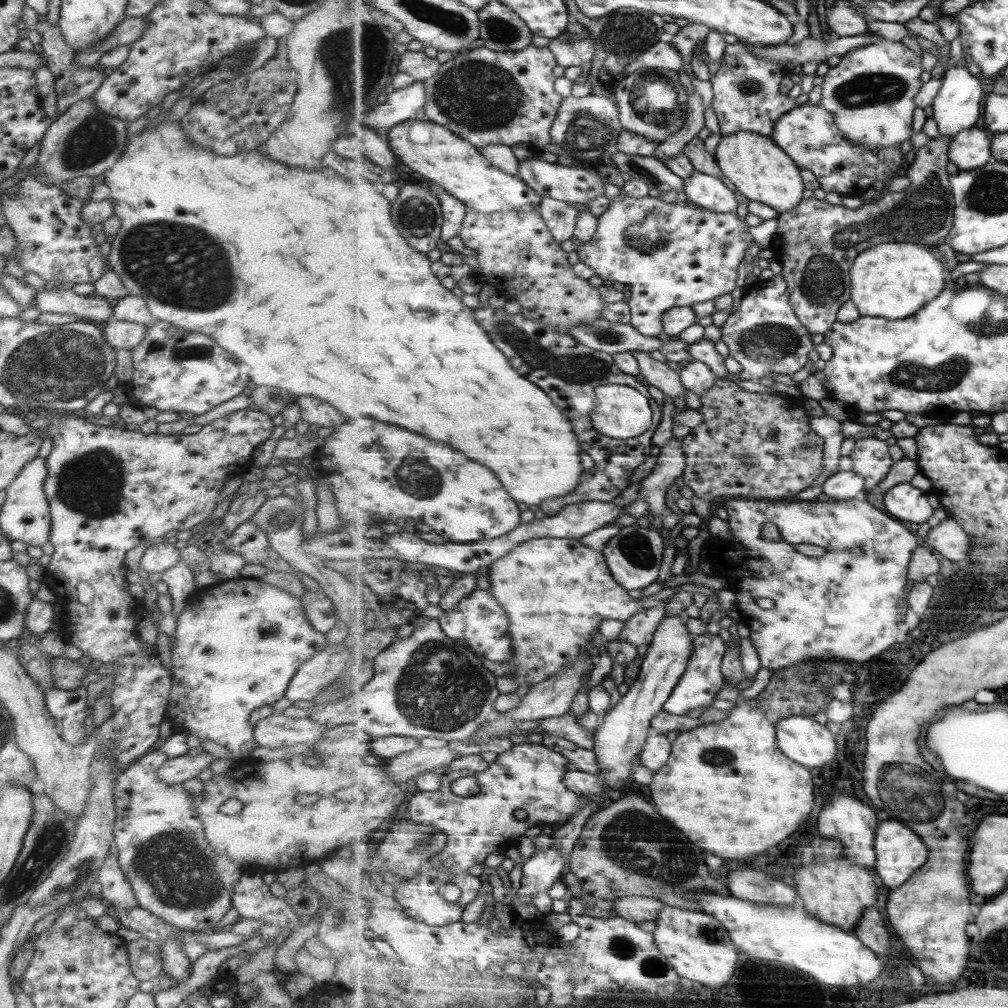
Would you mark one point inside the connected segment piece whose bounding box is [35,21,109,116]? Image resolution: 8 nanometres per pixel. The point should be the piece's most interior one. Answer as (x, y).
(72, 83)

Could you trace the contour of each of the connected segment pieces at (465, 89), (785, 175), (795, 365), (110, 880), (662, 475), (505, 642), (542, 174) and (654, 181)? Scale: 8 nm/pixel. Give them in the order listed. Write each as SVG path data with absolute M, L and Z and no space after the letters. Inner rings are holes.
M532 44L521 51L498 52L479 45L474 50L462 52L446 61L438 76L426 80L429 99L424 111L428 119L446 125L481 149L491 144L514 146L527 143L535 151L541 151L555 144L553 128L565 99L557 91L555 68L558 65L558 57L549 46L538 47Z
M750 131L732 133L722 137L716 155L725 176L750 202L768 204L780 214L801 206L806 192L801 166L772 137Z
M783 273L775 275L771 280L758 279L752 290L744 296L739 310L728 316L726 323L721 327L723 332L722 340L728 344L730 355L734 357L743 367L739 372L742 380L758 381L760 378L768 378L776 374L796 374L800 372L806 364L810 363L810 352L816 350L816 342L812 340L813 333L804 322L798 318L798 313L791 303L791 292L789 281Z
M117 852L108 853L101 866L98 882L102 884L103 900L110 906L131 909L139 905L132 885L119 865Z
M672 439L663 448L659 457L658 468L642 482L639 498L647 500L653 515L666 516L670 510L666 503L670 488L682 479L687 469L687 456L683 439Z
M476 589L468 598L439 618L448 636L465 640L478 656L492 662L512 662L515 659L515 642L511 630L511 618L505 606L492 591Z
M532 158L521 162L520 172L520 177L543 198L551 197L572 204L579 203L588 205L592 200L598 200L600 196L606 194L606 188L604 188L606 179L602 179L596 170L588 171L583 166L573 166L573 164L567 166Z
M614 149L612 159L620 170L630 174L633 179L640 179L651 184L651 189L657 188L664 194L676 190L682 198L686 196L685 178L678 176L658 157L634 156Z

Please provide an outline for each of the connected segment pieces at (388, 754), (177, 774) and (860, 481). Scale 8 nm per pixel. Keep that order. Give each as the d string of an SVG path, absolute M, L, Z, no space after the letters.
M408 736L382 737L379 739L361 740L375 761L387 762L409 751L422 747L420 739Z
M206 751L197 756L182 755L169 758L158 769L158 778L169 785L182 784L185 780L196 777L202 770L210 768L214 759Z
M840 471L830 476L823 485L827 495L836 501L861 498L867 490L865 476L853 471Z

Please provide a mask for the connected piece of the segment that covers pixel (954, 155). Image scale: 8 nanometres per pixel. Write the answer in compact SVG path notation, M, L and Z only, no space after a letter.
M978 127L960 132L950 149L950 158L962 171L973 171L994 162L990 132Z

